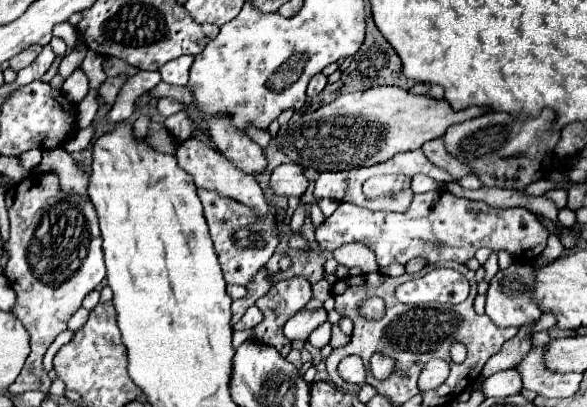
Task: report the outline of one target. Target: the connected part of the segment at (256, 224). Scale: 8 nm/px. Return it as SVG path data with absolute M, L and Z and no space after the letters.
M198 189L196 193L204 205L204 217L208 221L210 237L214 241L214 249L218 253L226 283L228 285L246 285L256 275L256 271L268 263L274 249L278 247L276 205L270 203L270 209L266 215L256 215L246 205L232 201L228 197L222 197L214 191Z

